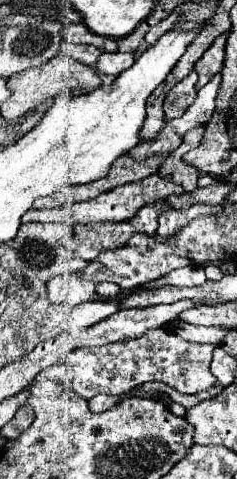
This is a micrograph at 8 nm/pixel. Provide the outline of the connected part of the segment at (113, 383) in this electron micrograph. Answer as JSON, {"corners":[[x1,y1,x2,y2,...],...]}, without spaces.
{"corners":[[157,328,137,340,95,346,95,348,79,348,67,356,65,364,73,376,73,390,87,400,97,394,109,394,109,396,127,394,135,386,153,380,169,384,171,388,183,394,197,394,201,390,211,388,217,382,217,378,209,372,215,346,217,344,187,342,165,328]]}

